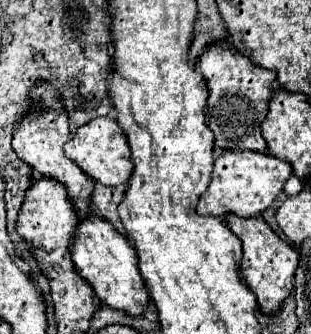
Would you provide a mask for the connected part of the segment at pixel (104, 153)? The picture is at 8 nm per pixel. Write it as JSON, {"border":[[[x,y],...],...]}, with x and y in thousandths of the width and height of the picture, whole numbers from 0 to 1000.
{"border":[[[315,350],[309,362],[289,362],[283,374],[270,374],[270,386],[251,386],[244,404],[206,434],[206,452],[232,482],[257,494],[257,506],[283,530],[296,530],[328,554],[399,554],[412,548],[431,506],[405,404],[379,380],[379,368],[354,350]]]}

